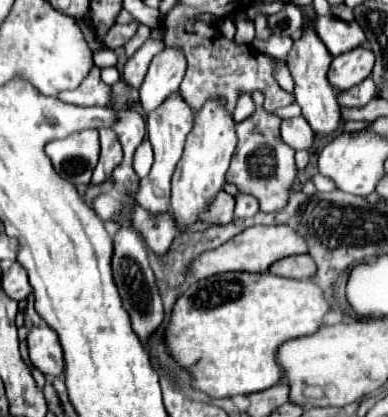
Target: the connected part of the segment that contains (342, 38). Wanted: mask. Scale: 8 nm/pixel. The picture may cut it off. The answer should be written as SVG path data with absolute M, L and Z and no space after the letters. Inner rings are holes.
M317 17L315 29L333 57L347 53L349 49L355 49L357 45L367 45L365 33L355 21L345 23L337 17Z

